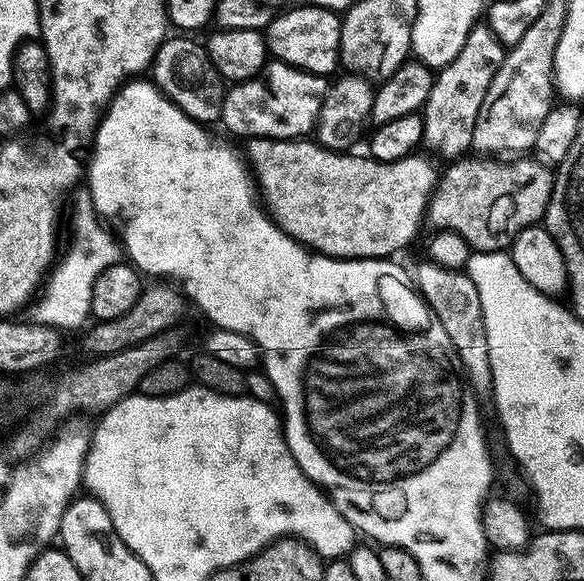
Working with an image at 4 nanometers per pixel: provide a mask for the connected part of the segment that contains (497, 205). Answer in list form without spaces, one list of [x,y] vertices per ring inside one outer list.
[[[465,155],[460,159],[454,160],[453,165],[446,173],[442,172],[437,178],[437,184],[433,186],[433,193],[429,197],[429,206],[427,208],[427,221],[434,226],[434,230],[450,229],[459,235],[463,235],[463,239],[467,239],[470,250],[478,253],[499,253],[508,250],[512,246],[515,235],[519,235],[519,231],[523,231],[527,227],[538,224],[544,218],[547,211],[547,203],[551,199],[551,191],[553,190],[554,170],[550,168],[544,160],[536,159],[532,161],[529,155],[521,155],[516,159],[494,159],[489,155]]]

